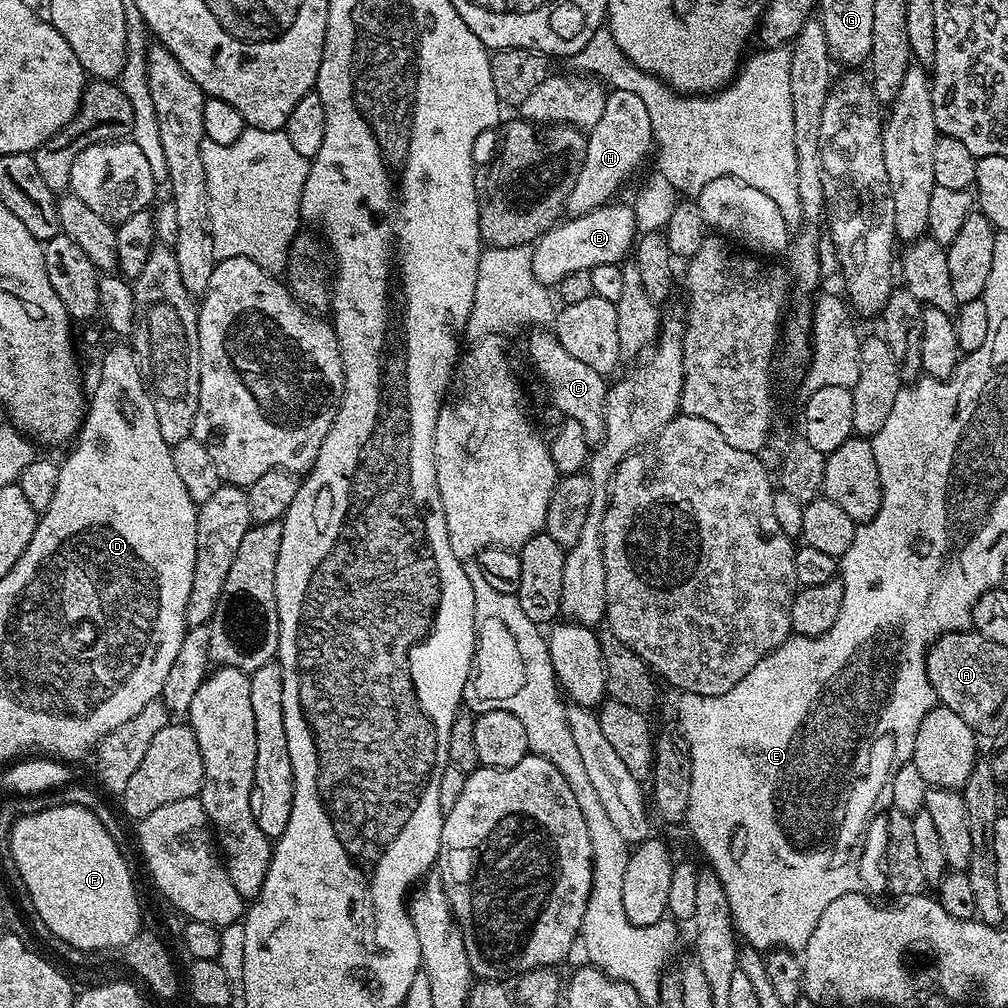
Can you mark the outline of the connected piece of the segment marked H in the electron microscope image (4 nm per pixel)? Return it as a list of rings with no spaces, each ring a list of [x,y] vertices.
[[[617,88],[608,92],[606,110],[602,110],[602,118],[598,126],[587,133],[586,162],[582,162],[582,170],[578,170],[578,182],[574,182],[574,190],[570,190],[566,212],[569,217],[584,216],[595,208],[603,208],[613,199],[612,196],[632,175],[636,167],[649,158],[654,148],[652,139],[652,123],[650,110],[646,110],[642,98],[638,94],[630,94],[630,90]]]

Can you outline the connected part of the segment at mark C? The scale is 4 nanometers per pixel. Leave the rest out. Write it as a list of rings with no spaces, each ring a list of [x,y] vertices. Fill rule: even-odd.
[[[532,330],[529,332],[532,333],[528,336],[528,352],[532,355],[537,370],[544,375],[544,380],[548,383],[548,392],[552,395],[557,410],[561,412],[559,415],[578,421],[582,425],[589,445],[599,444],[604,439],[606,426],[604,407],[608,401],[610,387],[609,381],[604,381],[607,380],[605,373],[593,370],[590,366],[585,366],[580,359],[573,358],[551,331]]]

